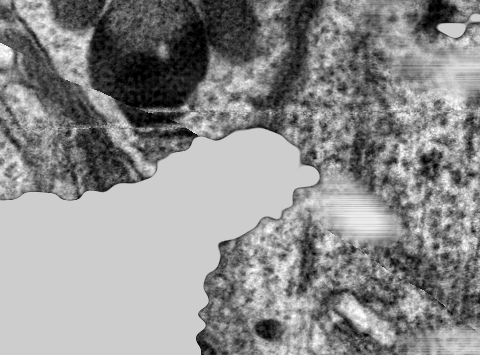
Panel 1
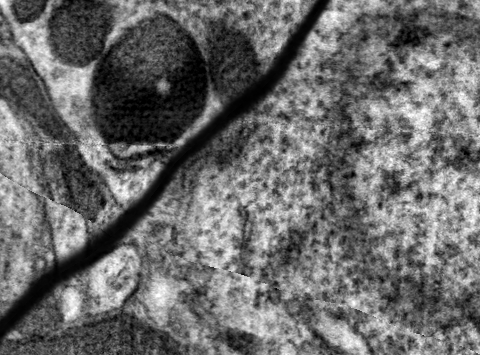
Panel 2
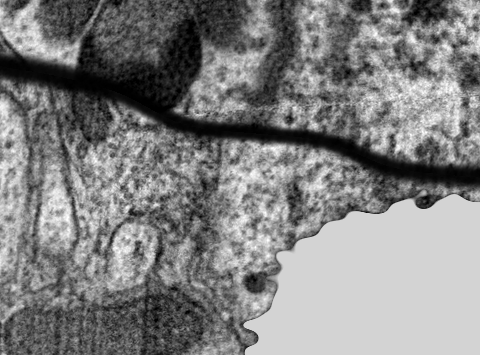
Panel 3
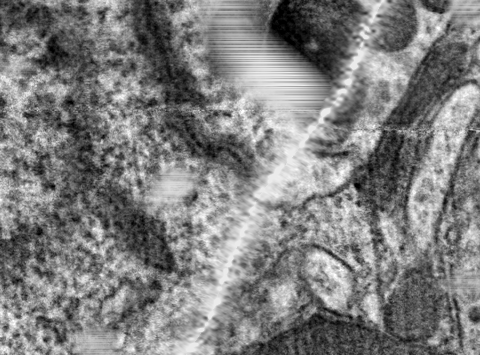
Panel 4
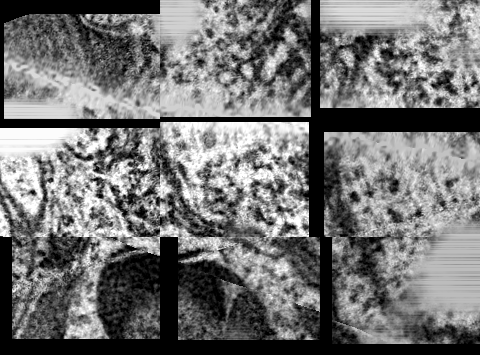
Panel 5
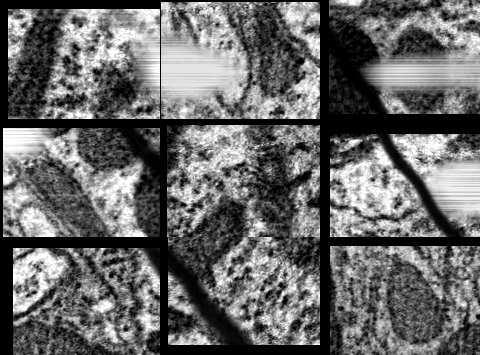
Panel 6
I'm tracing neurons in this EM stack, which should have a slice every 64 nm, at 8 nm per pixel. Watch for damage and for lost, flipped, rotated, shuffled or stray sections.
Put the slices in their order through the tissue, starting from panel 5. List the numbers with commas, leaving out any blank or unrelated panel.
5, 3, 1, 2, 4, 6

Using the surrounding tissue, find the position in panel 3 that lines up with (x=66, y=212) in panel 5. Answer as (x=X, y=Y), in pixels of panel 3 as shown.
(x=87, y=180)

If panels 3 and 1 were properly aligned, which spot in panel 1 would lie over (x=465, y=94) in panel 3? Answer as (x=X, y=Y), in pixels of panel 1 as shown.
(x=470, y=109)

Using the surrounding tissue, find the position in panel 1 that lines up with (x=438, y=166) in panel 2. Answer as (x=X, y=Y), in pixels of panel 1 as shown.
(x=475, y=146)

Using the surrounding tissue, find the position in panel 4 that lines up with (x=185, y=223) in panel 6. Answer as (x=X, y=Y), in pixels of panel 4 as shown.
(x=142, y=183)

